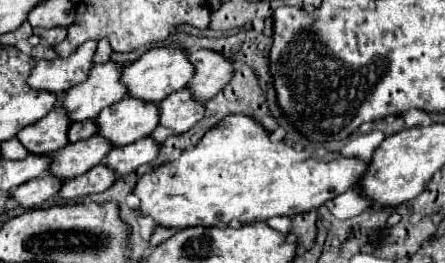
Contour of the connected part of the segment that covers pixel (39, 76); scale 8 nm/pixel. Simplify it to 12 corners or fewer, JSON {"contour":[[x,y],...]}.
{"contour":[[96,41],[66,59],[38,61],[32,89],[62,93],[84,83],[94,67]]}

